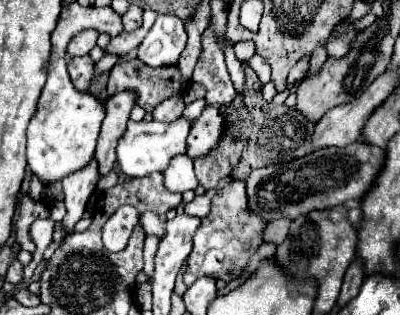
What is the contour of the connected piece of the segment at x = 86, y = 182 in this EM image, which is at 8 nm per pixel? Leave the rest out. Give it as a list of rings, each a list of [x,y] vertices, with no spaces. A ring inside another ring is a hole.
[[[90,161],[78,173],[70,173],[70,177],[62,179],[64,195],[66,195],[64,203],[66,203],[66,209],[68,209],[68,215],[62,219],[62,223],[64,223],[68,233],[72,233],[72,227],[82,217],[82,213],[86,209],[86,201],[94,193],[98,179],[100,179],[100,173],[98,173],[96,161]]]

